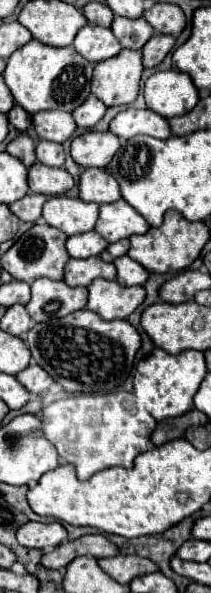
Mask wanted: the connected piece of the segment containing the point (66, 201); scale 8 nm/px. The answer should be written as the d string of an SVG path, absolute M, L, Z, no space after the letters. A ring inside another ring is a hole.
M67 195L49 197L43 205L43 219L47 225L63 231L67 237L91 231L97 223L97 209L95 203L85 203L79 197L71 199Z

